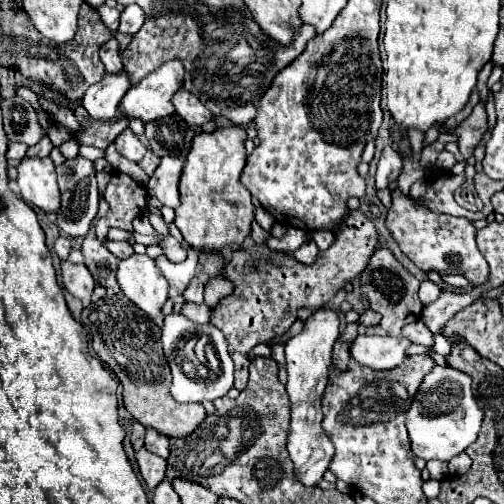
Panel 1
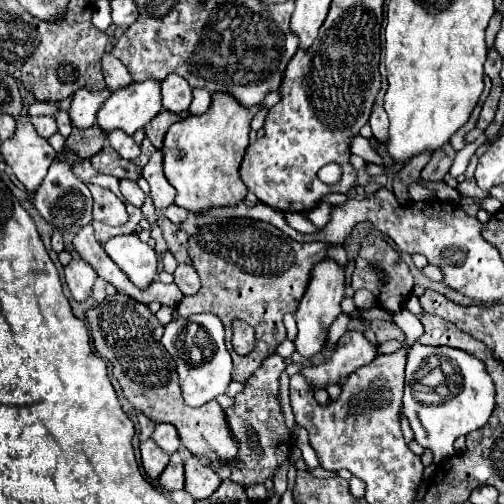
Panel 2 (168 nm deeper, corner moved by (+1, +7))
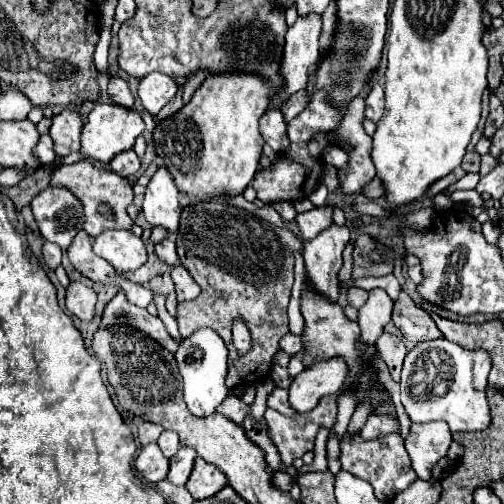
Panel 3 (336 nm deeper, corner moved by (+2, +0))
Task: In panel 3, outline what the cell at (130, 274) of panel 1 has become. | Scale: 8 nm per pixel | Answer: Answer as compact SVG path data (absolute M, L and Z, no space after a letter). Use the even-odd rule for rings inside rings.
M108 229L94 237L94 253L106 259L120 273L138 269L148 259L142 239L124 229Z

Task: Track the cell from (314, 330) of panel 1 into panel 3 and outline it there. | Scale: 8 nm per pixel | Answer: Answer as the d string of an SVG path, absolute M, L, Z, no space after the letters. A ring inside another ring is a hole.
M332 223L314 239L306 239L302 255L306 261L306 279L312 289L326 295L330 301L338 299L338 269L342 267L342 251L350 241L348 227Z

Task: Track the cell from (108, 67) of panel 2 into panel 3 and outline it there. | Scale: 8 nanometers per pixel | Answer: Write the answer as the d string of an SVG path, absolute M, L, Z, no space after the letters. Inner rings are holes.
M110 77L108 95L116 105L122 105L122 107L128 107L128 109L134 105L134 95L130 93L128 83L124 79L120 79L120 77Z

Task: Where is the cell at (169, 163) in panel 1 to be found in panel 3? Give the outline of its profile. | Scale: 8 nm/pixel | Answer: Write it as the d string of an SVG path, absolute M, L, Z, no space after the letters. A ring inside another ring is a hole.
M160 167L144 195L142 213L152 227L164 227L168 233L176 233L180 221L180 203L178 203L178 187L172 183L172 175L168 175L166 167Z

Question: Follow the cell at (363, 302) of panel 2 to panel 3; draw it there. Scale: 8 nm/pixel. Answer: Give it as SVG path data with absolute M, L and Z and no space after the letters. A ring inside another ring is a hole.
M350 287L350 289L348 289L348 303L350 303L352 307L360 309L360 307L366 303L366 299L368 299L368 291L358 289L358 287Z

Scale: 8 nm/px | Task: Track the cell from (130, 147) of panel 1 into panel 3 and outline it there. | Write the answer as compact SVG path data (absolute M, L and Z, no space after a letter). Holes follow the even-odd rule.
M130 149L130 151L124 151L122 155L116 155L110 163L110 169L120 175L120 177L130 177L134 175L138 169L140 169L140 159L138 155Z

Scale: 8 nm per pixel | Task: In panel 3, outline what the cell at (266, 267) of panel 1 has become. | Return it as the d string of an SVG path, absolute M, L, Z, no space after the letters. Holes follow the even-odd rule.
M204 199L204 201L194 201L192 205L186 205L182 209L180 229L176 237L176 251L178 251L180 263L202 287L202 293L194 301L184 301L178 305L178 315L176 315L178 327L182 337L192 335L192 331L200 327L212 327L224 339L228 347L226 385L230 389L242 387L248 383L258 383L270 373L272 357L280 349L278 341L282 339L284 333L288 333L288 301L290 301L292 283L294 283L294 257L292 257L294 249L302 249L302 241L296 239L296 235L290 229L268 223L262 217L246 209L228 205L224 201ZM236 319L244 321L252 335L252 349L246 355L240 355L232 341L232 323Z

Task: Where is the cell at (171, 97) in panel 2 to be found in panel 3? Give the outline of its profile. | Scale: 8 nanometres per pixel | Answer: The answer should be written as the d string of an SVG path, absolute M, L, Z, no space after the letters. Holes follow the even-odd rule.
M150 73L138 81L138 97L142 101L142 107L152 117L156 117L160 113L160 109L170 99L174 99L176 91L178 91L176 81L164 73Z

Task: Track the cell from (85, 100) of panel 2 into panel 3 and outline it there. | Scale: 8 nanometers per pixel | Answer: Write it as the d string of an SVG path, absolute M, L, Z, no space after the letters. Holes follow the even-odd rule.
M64 109L62 113L54 115L50 137L54 141L56 157L66 157L72 151L80 149L80 133L82 133L82 117L78 111Z

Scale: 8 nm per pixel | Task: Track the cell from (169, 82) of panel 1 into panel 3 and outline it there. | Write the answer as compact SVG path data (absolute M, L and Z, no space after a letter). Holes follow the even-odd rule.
M96 103L92 113L88 115L86 125L82 127L82 145L80 153L84 159L100 161L100 163L110 163L110 159L122 151L128 151L134 147L136 137L144 131L144 121L142 115L134 109L126 109L120 105L106 105L106 103Z

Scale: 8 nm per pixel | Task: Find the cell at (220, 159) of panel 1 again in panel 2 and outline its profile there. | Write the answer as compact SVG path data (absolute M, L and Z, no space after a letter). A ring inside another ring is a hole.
M213 94L213 102L203 116L189 116L169 128L163 142L165 176L177 190L175 204L199 216L213 206L237 206L247 196L247 186L239 178L239 164L249 146L249 124L253 110L243 108L227 94Z

